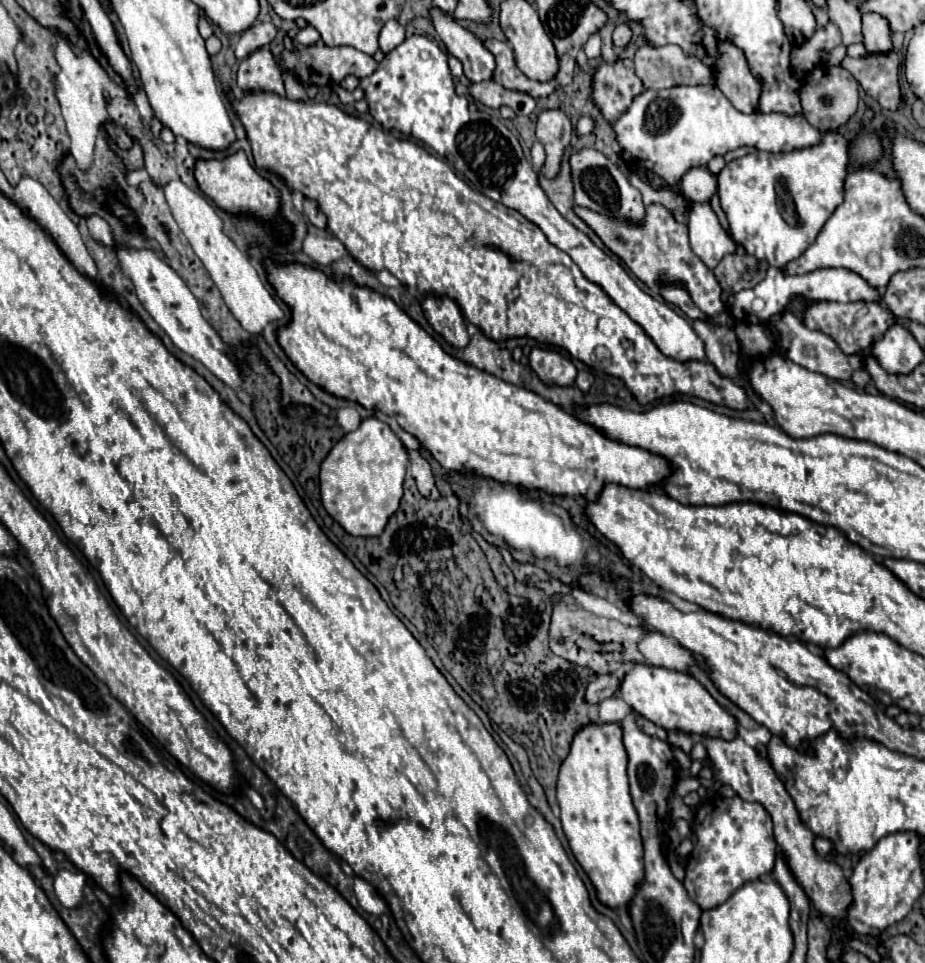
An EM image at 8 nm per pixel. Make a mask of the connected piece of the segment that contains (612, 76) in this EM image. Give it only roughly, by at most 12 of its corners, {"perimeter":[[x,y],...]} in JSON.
{"perimeter":[[632,60],[606,62],[594,102],[612,124],[642,90]]}

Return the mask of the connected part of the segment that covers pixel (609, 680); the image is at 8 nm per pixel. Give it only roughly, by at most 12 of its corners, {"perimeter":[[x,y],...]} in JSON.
{"perimeter":[[596,676],[586,688],[586,700],[596,704],[618,696],[622,678]]}

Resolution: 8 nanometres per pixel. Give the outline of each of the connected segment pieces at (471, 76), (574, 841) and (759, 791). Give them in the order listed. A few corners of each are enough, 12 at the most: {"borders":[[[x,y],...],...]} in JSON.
{"borders":[[[432,8],[448,54],[470,82],[490,80],[494,56],[454,18]],[[616,722],[582,726],[558,772],[568,844],[602,904],[644,878]],[[740,736],[704,738],[714,778],[772,816],[814,908],[844,922],[852,892],[812,846],[770,762]]]}

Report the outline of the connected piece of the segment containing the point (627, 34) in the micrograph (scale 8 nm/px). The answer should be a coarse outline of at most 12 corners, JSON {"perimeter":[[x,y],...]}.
{"perimeter":[[622,22],[612,32],[614,46],[628,46],[632,28]]}

